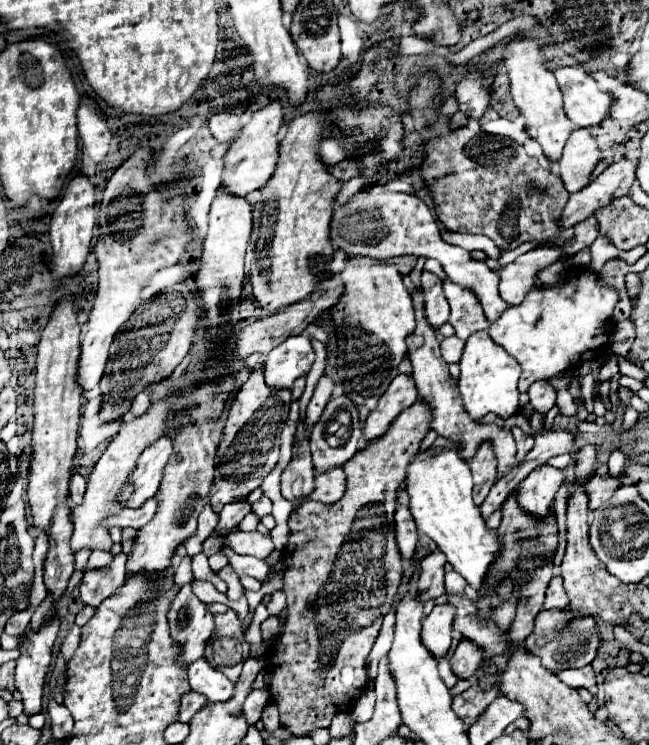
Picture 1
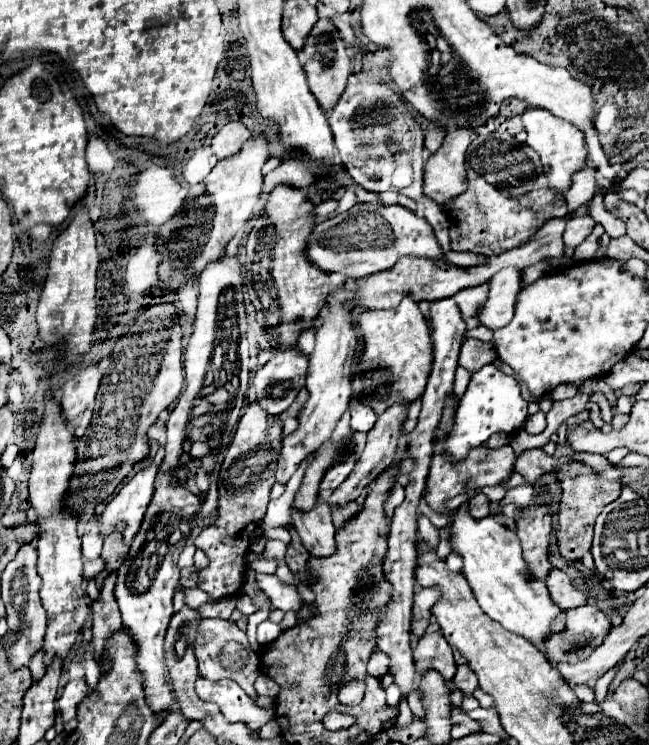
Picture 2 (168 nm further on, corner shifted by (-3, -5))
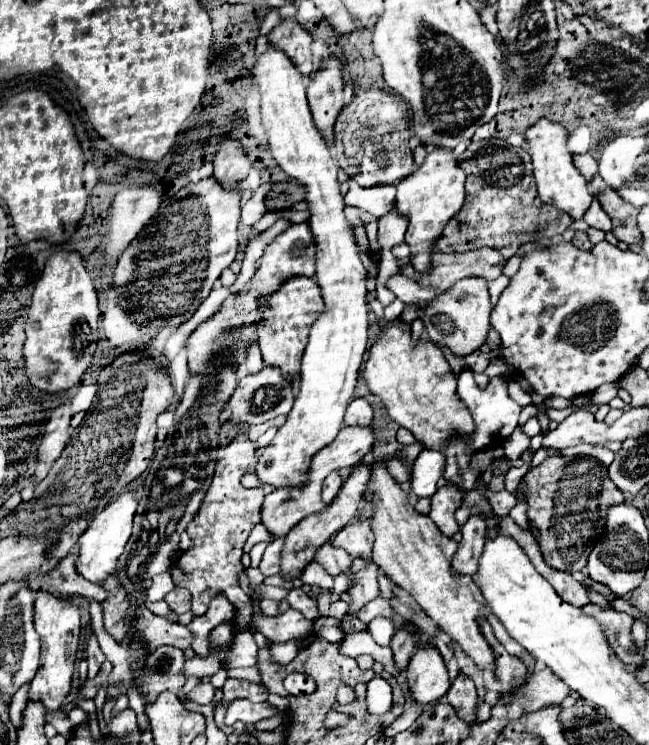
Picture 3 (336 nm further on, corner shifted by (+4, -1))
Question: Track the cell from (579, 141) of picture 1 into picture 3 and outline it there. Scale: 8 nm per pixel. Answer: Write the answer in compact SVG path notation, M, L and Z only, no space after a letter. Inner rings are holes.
M398 272L386 280L386 288L394 292L398 300L402 300L408 306L418 306L424 312L420 314L424 328L434 344L444 344L452 350L456 356L468 356L470 352L478 350L488 336L488 326L490 326L490 296L488 296L488 286L484 278L464 278L446 292L438 292L436 288L422 286L420 276L414 274L404 274Z

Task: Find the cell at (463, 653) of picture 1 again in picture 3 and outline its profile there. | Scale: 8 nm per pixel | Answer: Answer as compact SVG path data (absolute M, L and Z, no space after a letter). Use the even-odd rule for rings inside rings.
M458 676L452 684L452 688L446 694L448 702L452 704L452 708L456 710L458 716L462 716L462 720L466 720L470 726L476 724L476 704L478 704L478 694L476 694L476 686L470 678L466 676Z

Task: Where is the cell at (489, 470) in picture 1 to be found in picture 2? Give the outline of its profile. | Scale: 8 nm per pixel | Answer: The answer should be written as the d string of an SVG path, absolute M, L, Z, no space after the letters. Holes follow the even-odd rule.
M477 492L477 494L471 498L471 502L469 502L469 512L471 512L473 516L477 516L477 518L487 516L487 514L491 512L491 502L489 502L489 498L487 498L485 494Z

